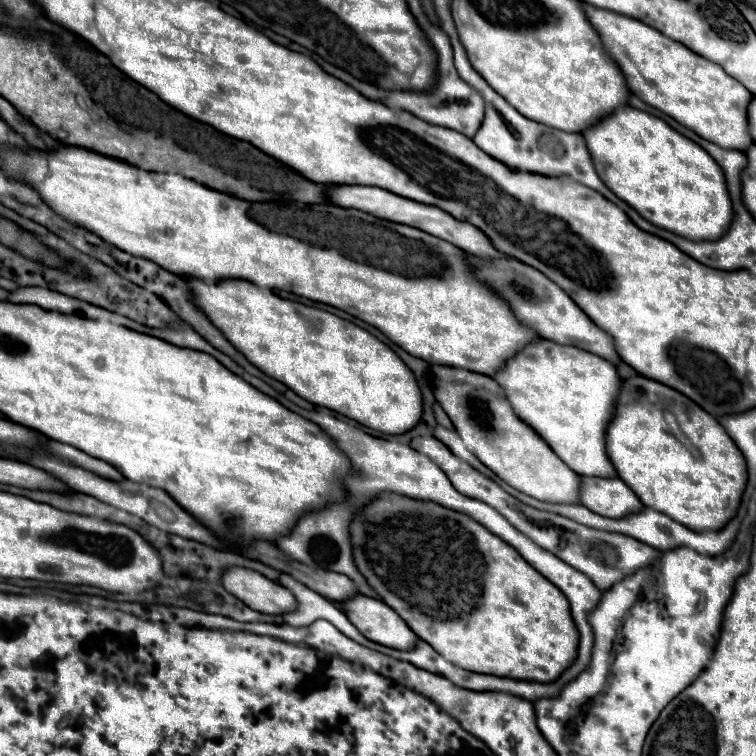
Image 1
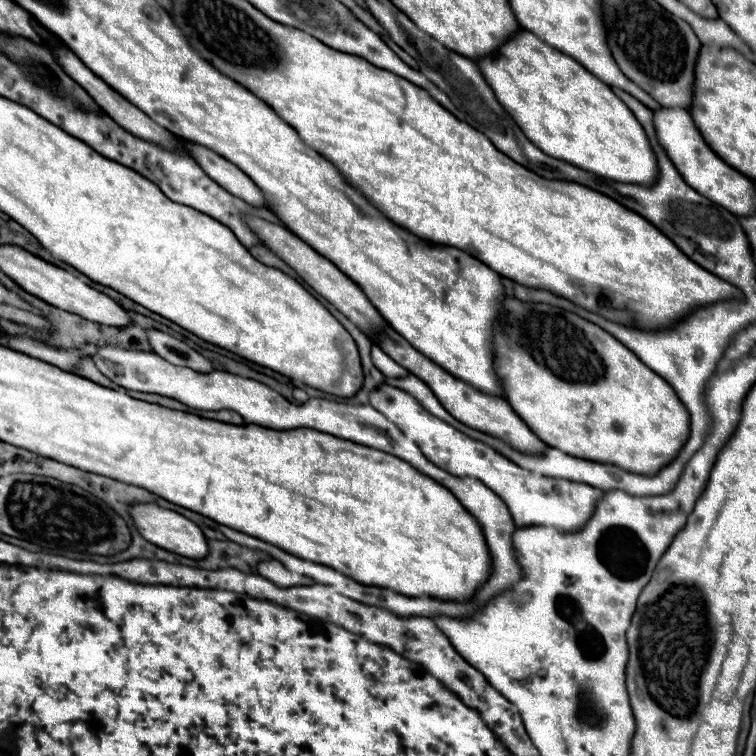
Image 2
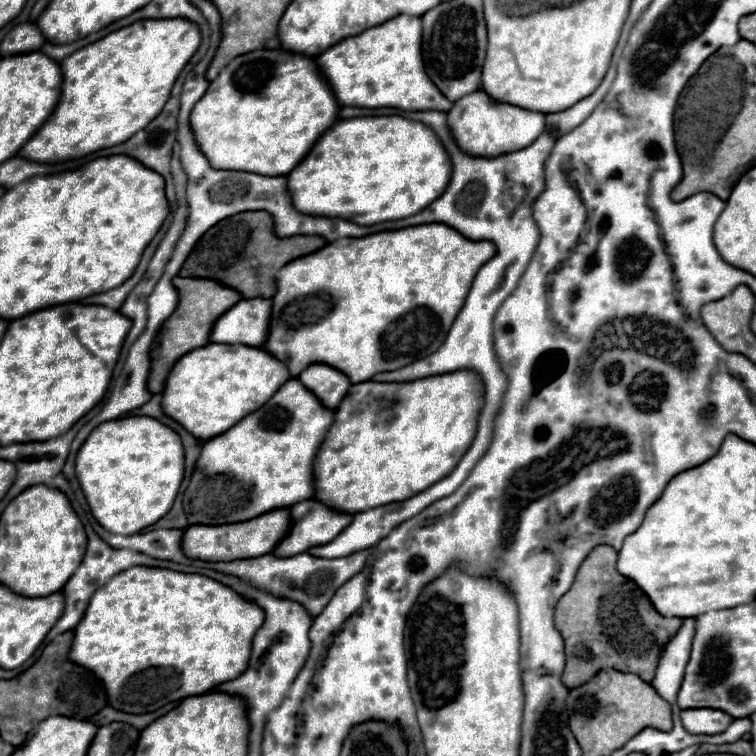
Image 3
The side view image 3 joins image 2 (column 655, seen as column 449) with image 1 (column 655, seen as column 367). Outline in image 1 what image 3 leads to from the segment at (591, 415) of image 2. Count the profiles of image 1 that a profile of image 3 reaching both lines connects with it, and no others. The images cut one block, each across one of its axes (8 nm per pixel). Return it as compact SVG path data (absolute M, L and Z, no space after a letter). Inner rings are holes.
M644 376L622 382L616 414L608 426L608 456L618 470L618 478L638 494L644 506L656 508L658 512L672 516L672 520L696 532L722 530L728 520L734 518L748 484L748 466L744 454L726 436L716 418L712 418L684 394Z

